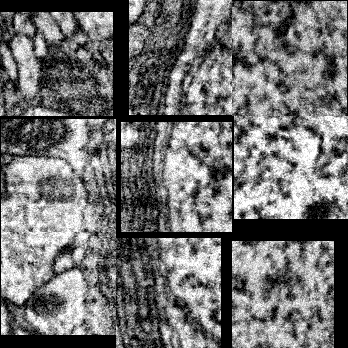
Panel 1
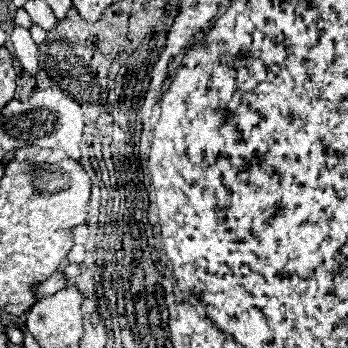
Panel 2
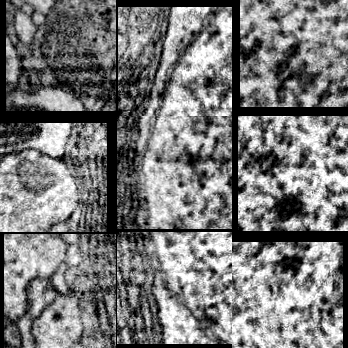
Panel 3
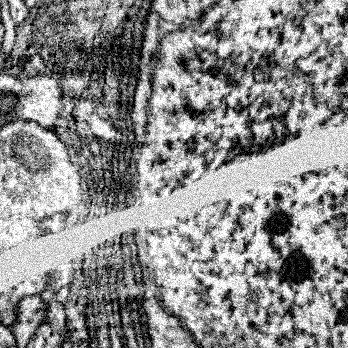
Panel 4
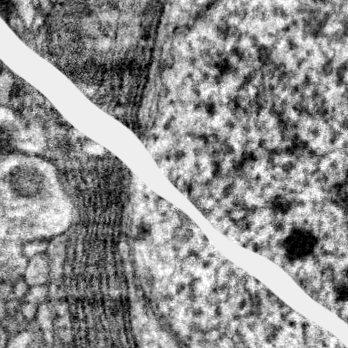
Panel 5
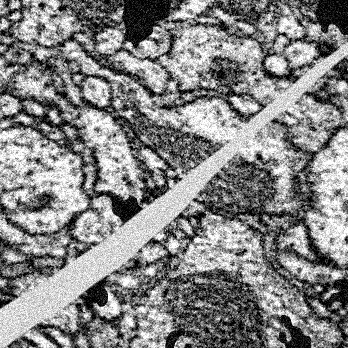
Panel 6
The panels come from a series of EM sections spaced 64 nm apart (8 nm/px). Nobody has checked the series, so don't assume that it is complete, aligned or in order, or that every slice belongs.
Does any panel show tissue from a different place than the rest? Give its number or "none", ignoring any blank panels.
6

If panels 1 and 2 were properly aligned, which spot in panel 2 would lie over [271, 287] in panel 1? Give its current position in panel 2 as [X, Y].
[277, 280]

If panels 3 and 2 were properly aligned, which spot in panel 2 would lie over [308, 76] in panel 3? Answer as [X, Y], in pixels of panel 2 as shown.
[297, 84]

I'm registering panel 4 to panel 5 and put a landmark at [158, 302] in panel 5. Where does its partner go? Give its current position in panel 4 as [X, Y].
[168, 302]

